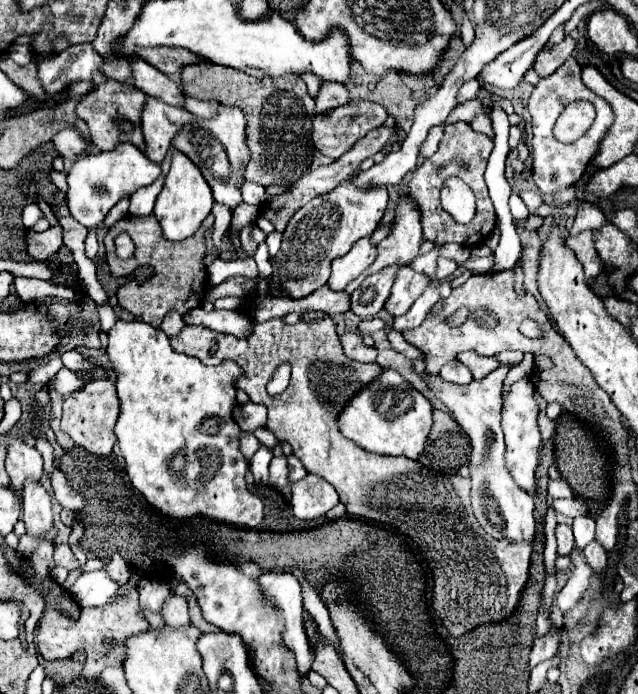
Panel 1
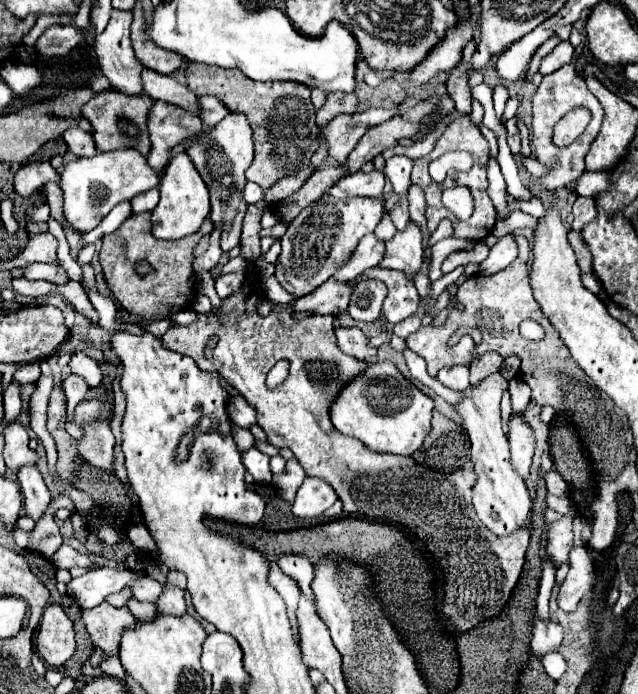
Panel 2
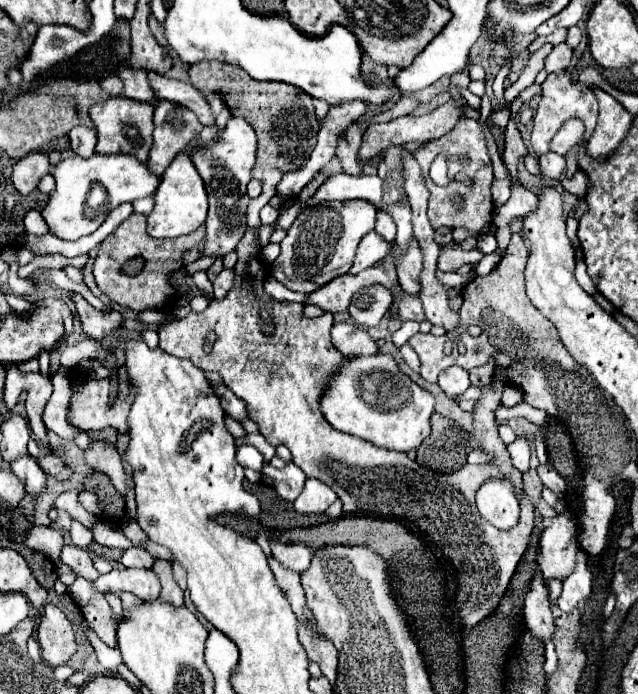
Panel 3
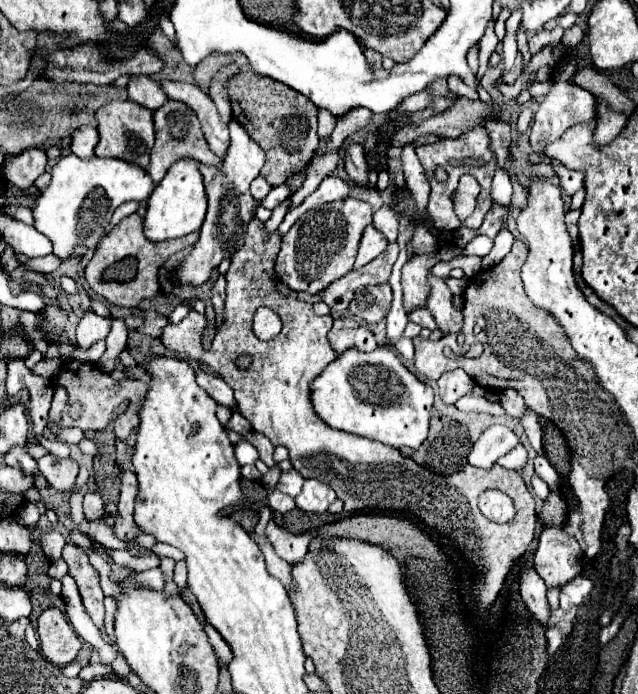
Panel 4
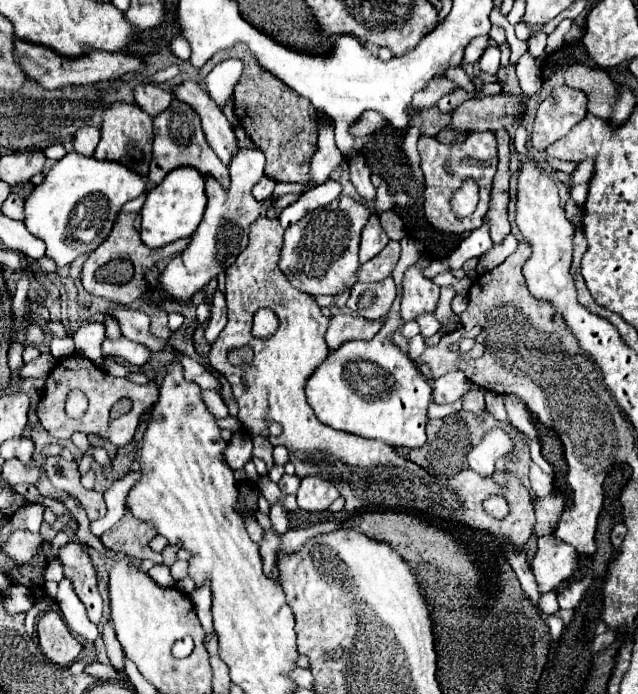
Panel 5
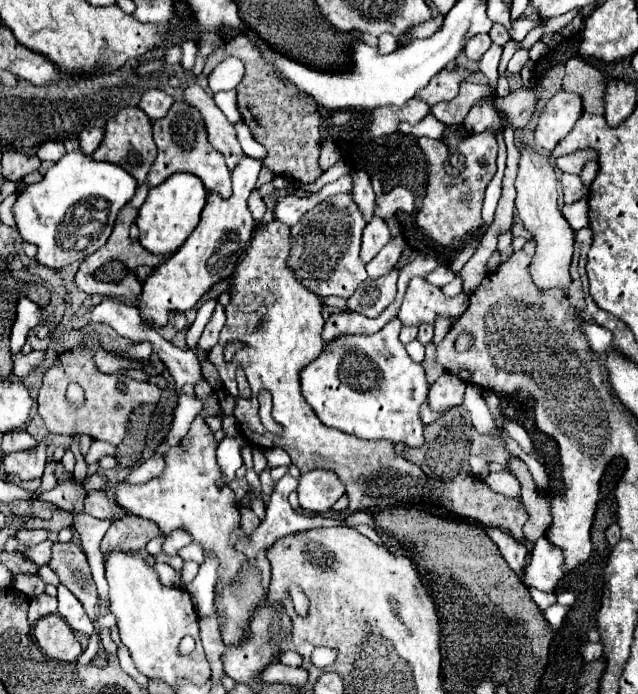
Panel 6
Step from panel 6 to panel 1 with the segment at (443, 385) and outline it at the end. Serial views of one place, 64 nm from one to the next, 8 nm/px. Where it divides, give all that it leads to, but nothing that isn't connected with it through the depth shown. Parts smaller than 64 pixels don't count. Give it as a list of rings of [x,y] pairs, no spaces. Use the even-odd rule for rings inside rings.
[[[462,362],[446,364],[440,370],[440,376],[442,376],[442,380],[446,380],[450,384],[458,384],[458,386],[464,386],[464,384],[470,384],[472,382],[472,374],[470,374],[470,370]]]

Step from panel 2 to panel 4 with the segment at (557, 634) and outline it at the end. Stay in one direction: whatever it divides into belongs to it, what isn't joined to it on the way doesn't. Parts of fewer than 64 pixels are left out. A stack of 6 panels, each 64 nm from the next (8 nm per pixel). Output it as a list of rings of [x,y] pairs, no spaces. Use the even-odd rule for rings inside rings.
[[[522,566],[520,570],[520,596],[528,604],[528,610],[540,624],[548,626],[550,610],[546,602],[546,584],[536,576],[536,572],[530,566]]]

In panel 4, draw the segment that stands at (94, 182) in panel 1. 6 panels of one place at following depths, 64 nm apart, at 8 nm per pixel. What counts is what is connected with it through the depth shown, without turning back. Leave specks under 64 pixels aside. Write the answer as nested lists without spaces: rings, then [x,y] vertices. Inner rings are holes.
[[[76,154],[62,156],[52,168],[50,184],[40,190],[36,204],[32,206],[34,228],[50,238],[52,254],[58,260],[66,262],[72,258],[76,246],[84,244],[88,248],[96,248],[106,224],[112,218],[112,212],[128,202],[128,200],[148,200],[154,184],[146,170],[136,168],[136,164],[124,164],[124,160],[112,158],[78,158]]]

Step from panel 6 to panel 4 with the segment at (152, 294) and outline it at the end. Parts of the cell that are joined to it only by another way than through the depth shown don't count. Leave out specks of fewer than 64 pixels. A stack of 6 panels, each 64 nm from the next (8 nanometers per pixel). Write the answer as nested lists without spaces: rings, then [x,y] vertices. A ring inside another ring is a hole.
[[[236,120],[230,122],[230,138],[232,138],[232,144],[228,148],[228,156],[224,156],[224,160],[222,160],[222,164],[224,164],[222,170],[206,168],[204,164],[198,164],[198,168],[200,168],[200,172],[204,176],[204,186],[206,186],[206,194],[208,194],[208,212],[206,212],[206,218],[204,218],[202,228],[200,228],[200,238],[194,244],[192,252],[174,270],[174,274],[170,278],[172,284],[178,284],[178,286],[200,286],[200,284],[208,282],[212,270],[218,268],[218,264],[224,258],[232,258],[236,254],[236,250],[242,248],[244,236],[246,236],[246,226],[254,218],[256,208],[262,206],[273,210],[279,203],[291,195],[289,188],[282,184],[273,188],[261,200],[267,201],[267,203],[260,202],[258,204],[258,200],[254,200],[252,194],[250,194],[250,182],[256,176],[260,176],[260,168],[264,166],[264,152],[248,136],[248,132],[244,132],[244,126],[238,124]]]

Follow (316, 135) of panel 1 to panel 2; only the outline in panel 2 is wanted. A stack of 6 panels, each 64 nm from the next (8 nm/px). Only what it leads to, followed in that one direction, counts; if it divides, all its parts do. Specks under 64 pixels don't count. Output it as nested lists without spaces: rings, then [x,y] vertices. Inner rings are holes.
[[[370,108],[366,112],[356,112],[356,116],[338,116],[332,124],[328,124],[328,132],[324,132],[328,136],[330,156],[340,164],[346,164],[348,154],[356,148],[368,128],[386,122],[396,114],[398,108]]]

